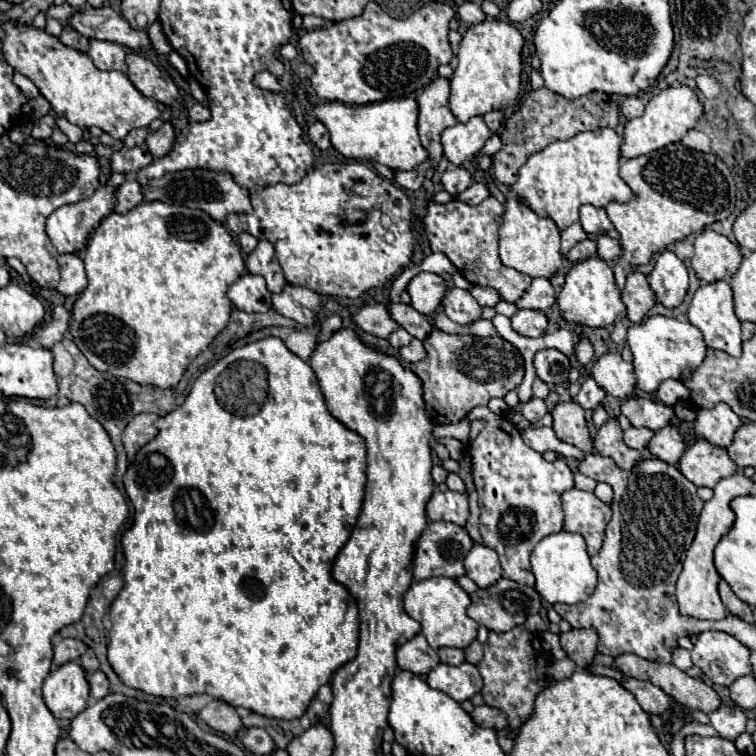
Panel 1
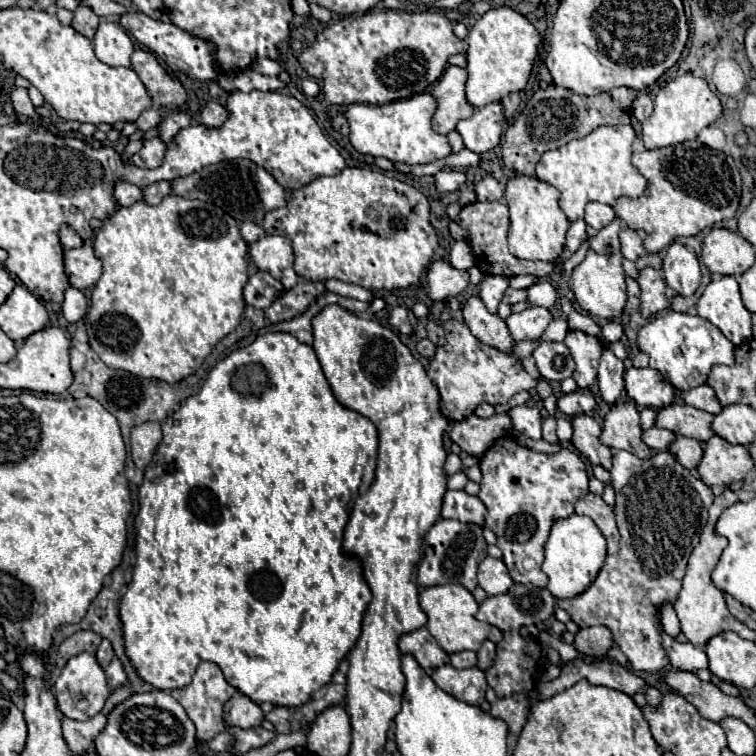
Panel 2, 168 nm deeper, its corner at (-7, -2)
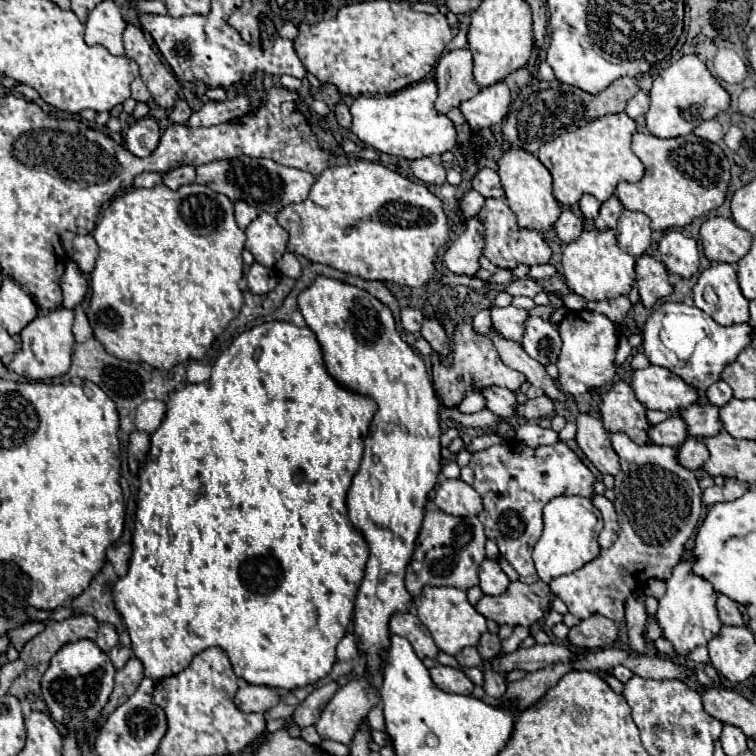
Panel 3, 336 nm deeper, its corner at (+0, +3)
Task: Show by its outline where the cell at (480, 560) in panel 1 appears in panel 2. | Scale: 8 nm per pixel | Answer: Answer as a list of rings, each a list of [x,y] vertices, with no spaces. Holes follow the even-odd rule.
[[[486,556],[478,568],[478,584],[488,596],[500,596],[506,594],[514,582],[502,560]]]

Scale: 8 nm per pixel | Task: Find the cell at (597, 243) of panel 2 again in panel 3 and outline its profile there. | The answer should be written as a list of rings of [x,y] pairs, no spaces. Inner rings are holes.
[[[613,195],[611,199],[607,199],[607,201],[601,205],[599,217],[595,219],[595,229],[597,229],[597,231],[615,229],[615,225],[617,225],[617,219],[619,219],[619,213],[621,213],[621,211],[623,211],[623,207],[619,205],[619,199]]]

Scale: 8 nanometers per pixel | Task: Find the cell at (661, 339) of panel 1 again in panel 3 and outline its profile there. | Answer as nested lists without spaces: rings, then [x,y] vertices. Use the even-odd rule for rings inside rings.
[[[661,303],[645,321],[643,353],[653,365],[667,367],[687,385],[693,385],[699,393],[703,393],[707,385],[719,379],[723,367],[735,361],[735,357],[749,345],[749,335],[751,327],[745,323],[721,327],[697,307],[683,303]]]

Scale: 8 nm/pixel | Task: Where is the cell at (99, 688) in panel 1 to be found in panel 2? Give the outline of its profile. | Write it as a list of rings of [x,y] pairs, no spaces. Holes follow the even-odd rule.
[[[114,658],[112,662],[110,662],[110,666],[106,668],[106,676],[108,676],[108,684],[112,686],[112,688],[116,688],[116,686],[120,686],[120,684],[126,684],[126,672],[124,672],[124,666],[122,666],[122,662],[118,660],[118,658]]]

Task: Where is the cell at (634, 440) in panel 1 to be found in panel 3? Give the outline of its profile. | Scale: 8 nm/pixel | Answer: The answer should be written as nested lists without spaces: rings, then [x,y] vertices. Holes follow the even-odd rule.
[[[677,415],[669,417],[667,421],[663,421],[659,425],[651,425],[647,435],[649,435],[651,443],[655,443],[655,445],[671,445],[671,447],[681,445],[689,437],[687,435],[687,425]]]

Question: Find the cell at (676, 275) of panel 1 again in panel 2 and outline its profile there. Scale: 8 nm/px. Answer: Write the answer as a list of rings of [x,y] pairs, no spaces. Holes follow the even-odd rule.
[[[672,242],[668,246],[662,272],[666,284],[682,296],[694,294],[702,278],[698,256],[690,252],[686,246],[682,246],[680,242]]]

